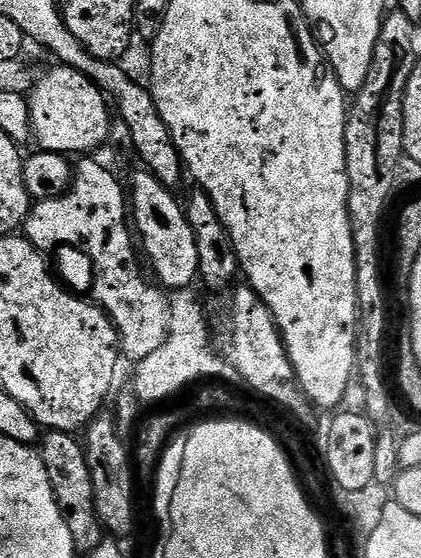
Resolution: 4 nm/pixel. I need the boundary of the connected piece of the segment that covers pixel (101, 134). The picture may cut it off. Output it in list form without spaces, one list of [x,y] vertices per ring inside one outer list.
[[[53,64],[53,67],[50,70],[45,70],[41,75],[37,78],[37,83],[33,86],[33,91],[28,91],[27,97],[29,99],[29,107],[31,108],[31,124],[33,125],[33,138],[35,142],[38,142],[36,145],[43,150],[50,150],[51,152],[55,152],[56,154],[64,154],[66,156],[74,156],[73,154],[77,154],[76,156],[89,156],[94,152],[92,150],[97,150],[101,145],[104,144],[105,141],[109,138],[109,114],[111,118],[111,106],[107,101],[104,94],[102,94],[101,89],[97,87],[97,85],[89,79],[83,72],[79,72],[75,68],[71,68],[70,66],[63,66],[60,64]]]

